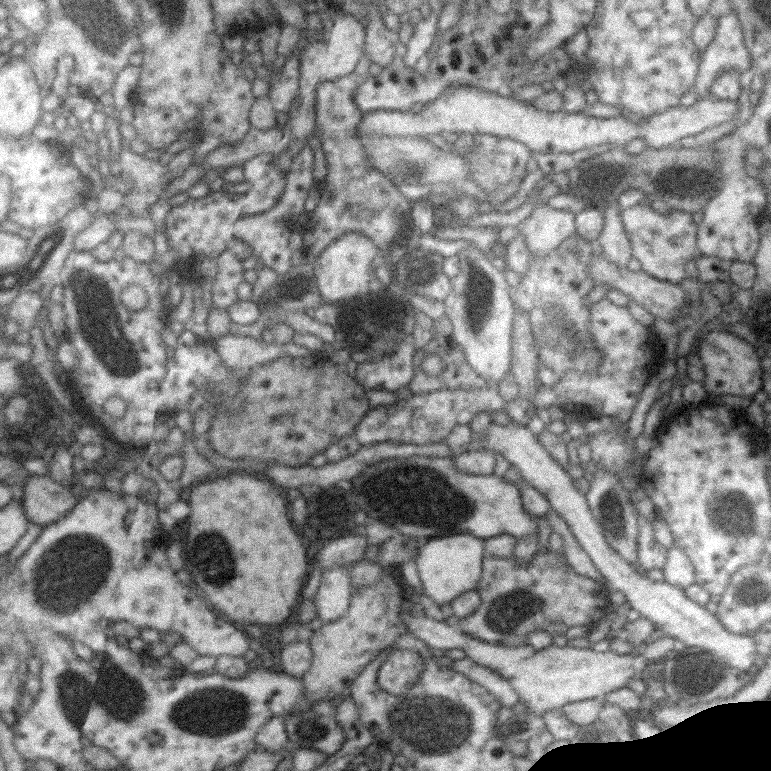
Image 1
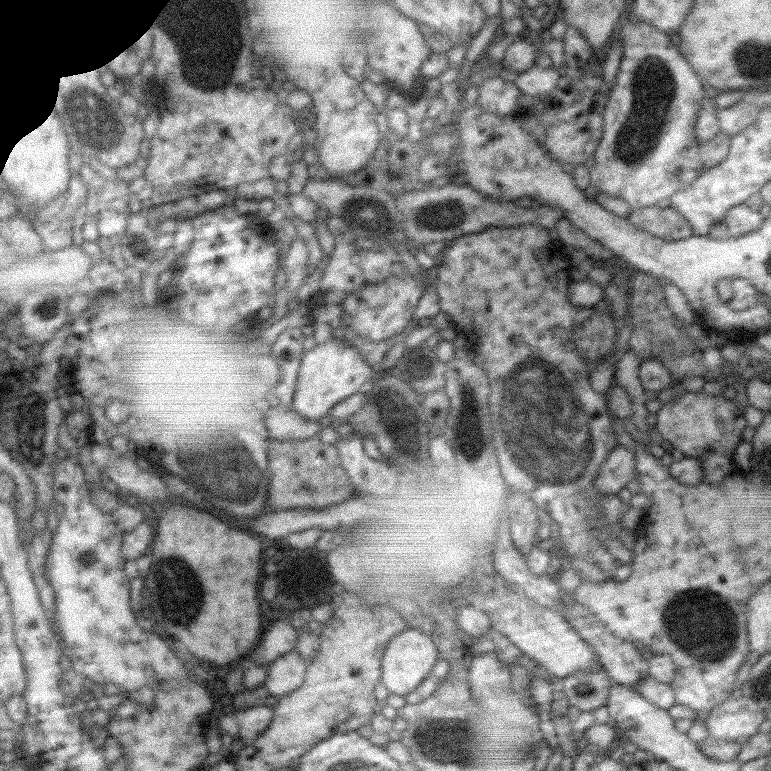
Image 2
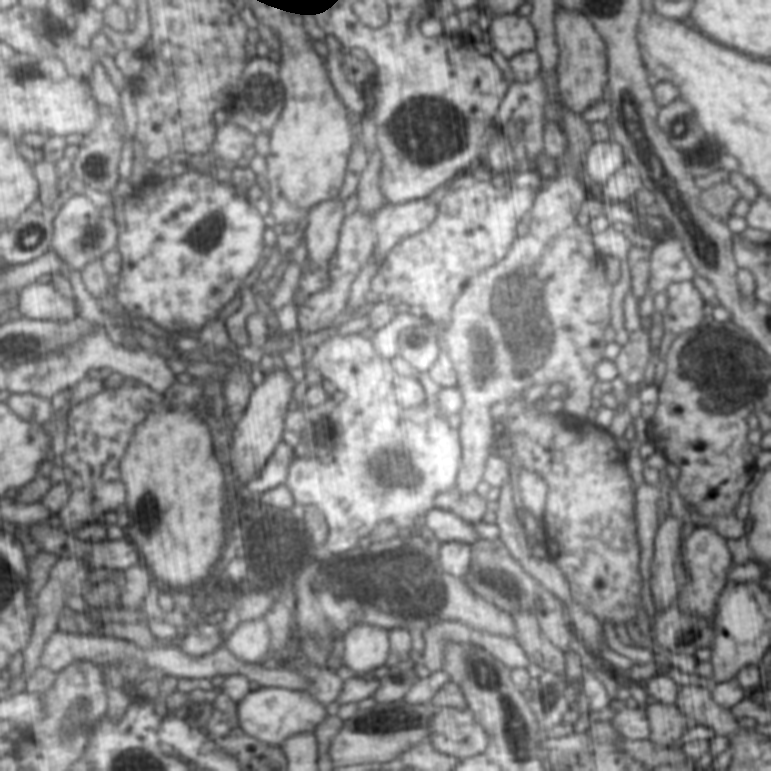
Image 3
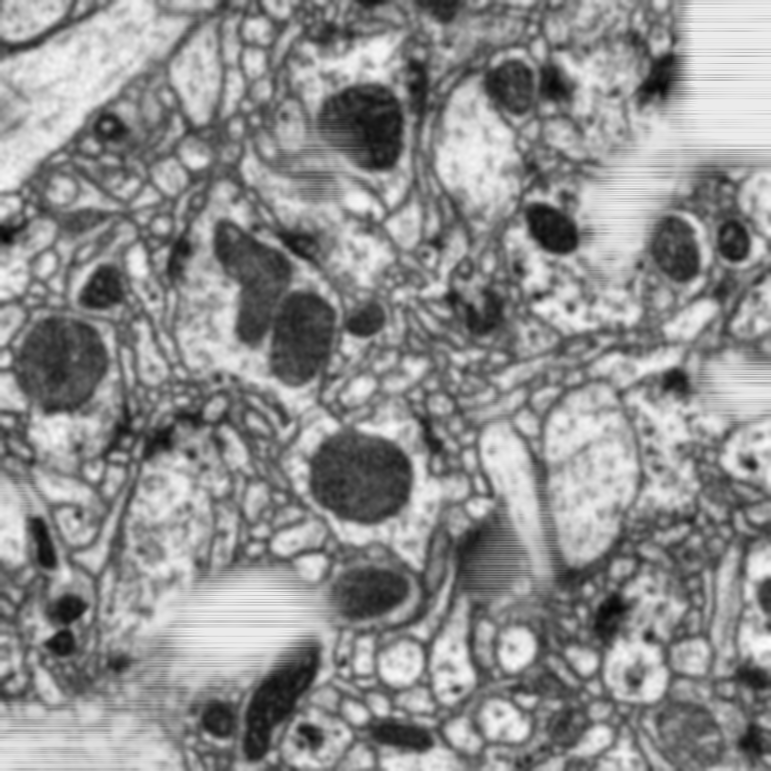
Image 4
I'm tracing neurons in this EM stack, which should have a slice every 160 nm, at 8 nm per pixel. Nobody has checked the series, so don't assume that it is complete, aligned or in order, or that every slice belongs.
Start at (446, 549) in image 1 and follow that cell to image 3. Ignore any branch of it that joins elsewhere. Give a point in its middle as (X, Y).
(365, 649)

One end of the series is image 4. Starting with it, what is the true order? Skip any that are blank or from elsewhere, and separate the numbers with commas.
4, 3, 2, 1

